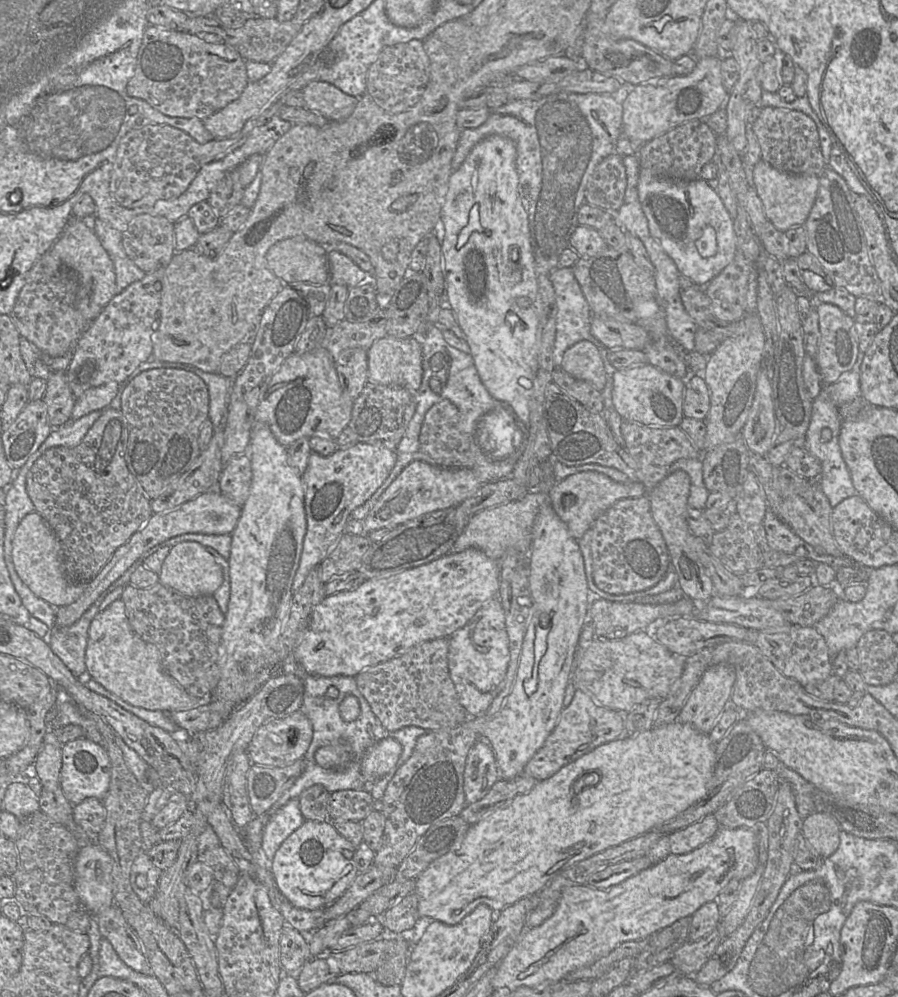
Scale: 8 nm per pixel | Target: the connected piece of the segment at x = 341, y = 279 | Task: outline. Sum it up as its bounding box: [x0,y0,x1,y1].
[327,249,373,287]

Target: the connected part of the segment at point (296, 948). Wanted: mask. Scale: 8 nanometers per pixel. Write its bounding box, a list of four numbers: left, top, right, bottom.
[279,924,309,975]

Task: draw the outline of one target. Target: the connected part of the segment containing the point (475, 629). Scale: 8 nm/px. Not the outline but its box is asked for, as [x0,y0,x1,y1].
[447,597,510,716]

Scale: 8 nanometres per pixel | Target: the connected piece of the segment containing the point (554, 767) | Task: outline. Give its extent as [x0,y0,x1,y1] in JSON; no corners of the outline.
[523,688,624,781]

